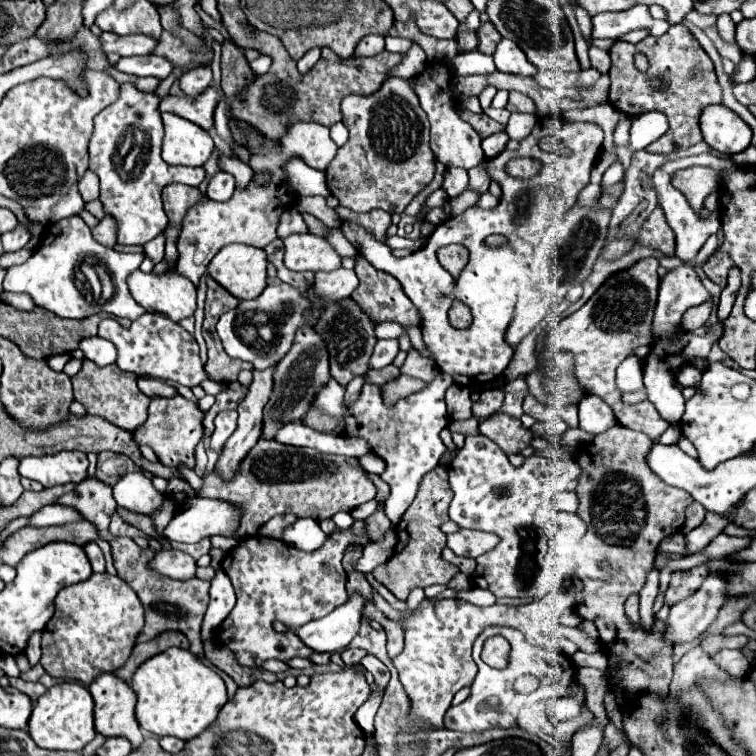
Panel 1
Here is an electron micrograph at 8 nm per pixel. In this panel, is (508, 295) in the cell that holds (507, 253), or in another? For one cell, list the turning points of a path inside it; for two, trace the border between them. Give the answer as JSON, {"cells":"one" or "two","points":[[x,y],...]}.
{"cells":"one","points":[[504,275]]}

